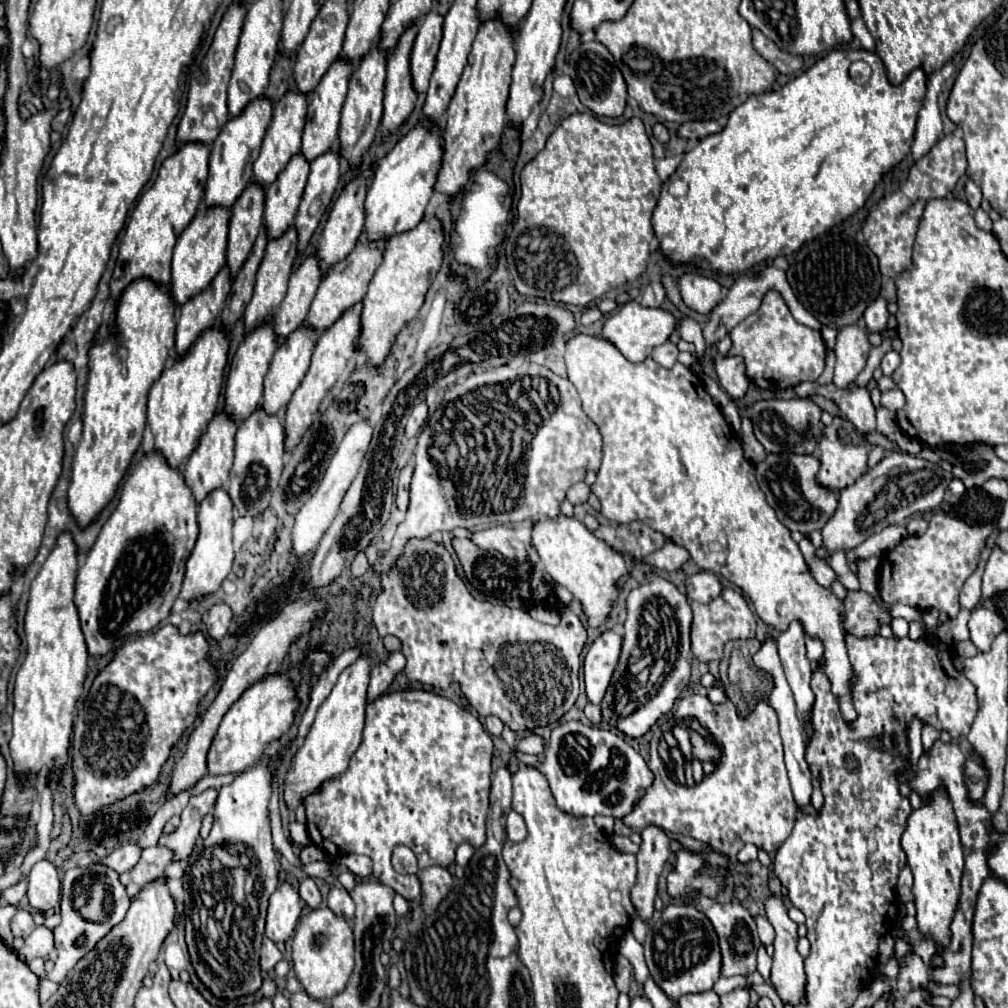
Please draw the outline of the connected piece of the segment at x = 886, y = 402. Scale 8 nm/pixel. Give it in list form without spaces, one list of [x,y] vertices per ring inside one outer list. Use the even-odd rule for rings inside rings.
[[[896,387],[886,393],[882,393],[882,407],[888,411],[898,411],[904,405],[904,393]]]

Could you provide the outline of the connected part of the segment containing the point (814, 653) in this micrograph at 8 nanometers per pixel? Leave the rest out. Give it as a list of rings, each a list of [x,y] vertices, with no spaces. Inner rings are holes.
[[[808,639],[808,641],[806,641],[806,657],[808,657],[812,663],[816,663],[816,661],[820,659],[822,651],[824,651],[824,647],[822,647],[820,641],[816,641],[816,639]]]

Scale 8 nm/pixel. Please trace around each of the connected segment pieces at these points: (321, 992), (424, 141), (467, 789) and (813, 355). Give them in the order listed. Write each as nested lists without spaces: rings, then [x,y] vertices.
[[[328,907],[314,909],[306,913],[298,925],[292,939],[292,969],[312,999],[330,1001],[334,995],[344,991],[348,975],[352,973],[352,929],[346,919],[340,919]]]
[[[428,121],[418,123],[414,129],[404,135],[396,147],[378,163],[374,171],[372,185],[366,195],[366,225],[364,233],[368,241],[388,241],[390,237],[414,229],[428,205],[428,199],[434,191],[436,173],[442,163],[442,129]]]
[[[398,691],[398,693],[386,693],[380,699],[376,699],[374,703],[370,703],[366,707],[366,725],[364,725],[364,733],[362,733],[362,743],[356,749],[356,753],[350,759],[350,767],[344,775],[340,775],[340,779],[330,779],[328,783],[324,783],[324,787],[310,795],[306,799],[306,815],[308,815],[308,835],[310,841],[314,845],[318,845],[326,855],[330,857],[342,857],[346,853],[360,853],[366,855],[374,861],[374,877],[392,887],[398,895],[402,895],[406,901],[414,901],[420,897],[420,879],[416,875],[400,875],[392,869],[390,857],[392,857],[392,849],[396,845],[406,845],[414,851],[416,859],[418,859],[418,867],[432,867],[432,865],[440,865],[440,867],[450,867],[454,863],[454,853],[458,849],[458,845],[462,843],[470,843],[474,847],[480,847],[486,839],[486,815],[488,815],[488,795],[490,795],[490,773],[492,773],[492,739],[488,735],[488,731],[484,729],[484,725],[478,721],[476,715],[466,713],[462,707],[458,707],[454,701],[428,693],[428,691]]]
[[[768,291],[760,309],[730,331],[730,339],[732,347],[728,355],[744,357],[746,373],[760,389],[778,391],[802,381],[816,381],[824,371],[826,345],[820,331],[798,323],[778,291]]]

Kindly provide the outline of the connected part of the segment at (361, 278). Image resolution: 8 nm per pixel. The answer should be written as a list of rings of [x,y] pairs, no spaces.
[[[360,239],[358,245],[354,247],[354,251],[326,273],[326,277],[320,281],[320,287],[316,291],[316,297],[312,301],[312,307],[310,307],[310,313],[306,319],[306,323],[316,333],[324,333],[326,329],[330,329],[344,311],[352,309],[356,303],[360,303],[364,299],[368,283],[374,277],[374,271],[378,269],[378,265],[382,263],[382,251],[384,251],[384,243],[380,243],[380,247],[368,247],[368,243],[364,243],[364,239]]]

